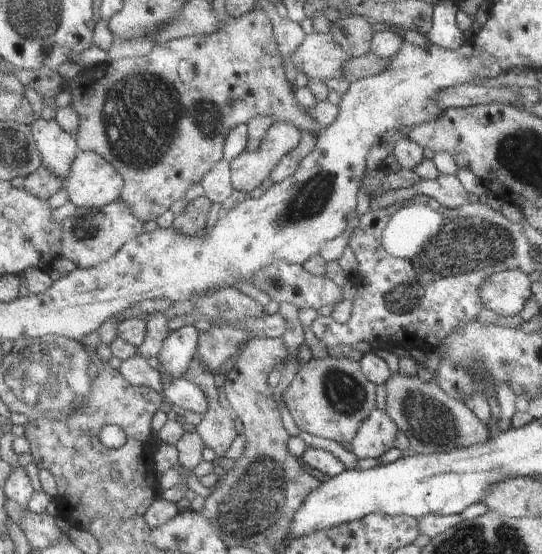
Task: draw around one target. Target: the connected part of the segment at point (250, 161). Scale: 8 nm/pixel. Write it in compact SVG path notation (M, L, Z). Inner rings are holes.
M274 123L262 146L230 162L232 186L248 196L259 194L259 186L270 178L276 165L302 140L302 133L290 123Z

